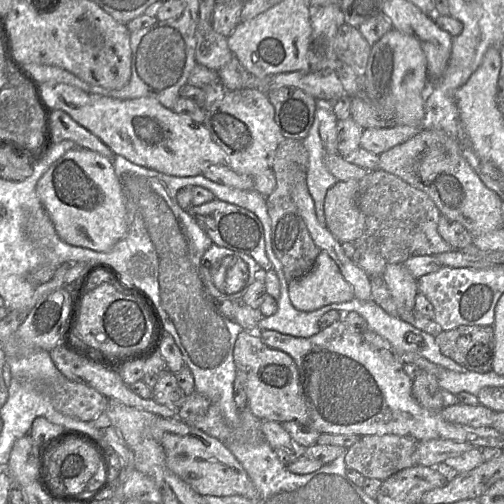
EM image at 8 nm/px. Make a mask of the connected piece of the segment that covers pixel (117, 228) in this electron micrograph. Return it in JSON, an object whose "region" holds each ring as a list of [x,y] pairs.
{"region":[[[74,148],[56,160],[36,184],[36,195],[65,243],[107,252],[128,231],[122,190],[113,162],[97,152]]]}

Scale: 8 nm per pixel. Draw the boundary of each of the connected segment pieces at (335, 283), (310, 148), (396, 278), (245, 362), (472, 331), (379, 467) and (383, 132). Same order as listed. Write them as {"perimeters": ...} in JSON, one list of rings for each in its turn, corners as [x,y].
{"perimeters":[[[[320,251],[313,268],[306,275],[288,282],[288,290],[292,305],[303,312],[347,302],[355,297],[352,286],[325,251]]],[[[314,117],[313,125],[302,142],[308,152],[306,184],[314,201],[317,220],[322,225],[326,225],[324,216],[326,193],[338,180],[326,167],[324,160],[326,150],[320,137],[319,125],[319,119]]],[[[388,263],[382,277],[398,307],[414,310],[418,279],[401,263]]],[[[243,330],[235,342],[234,363],[236,370],[245,374],[247,406],[257,418],[262,421],[310,425],[299,372],[287,353],[266,346],[256,332]]],[[[461,325],[435,336],[441,353],[467,370],[487,373],[492,370],[495,338],[492,326]]],[[[368,435],[346,450],[345,462],[347,469],[353,469],[365,478],[386,480],[395,473],[414,466],[413,454],[416,443],[411,437],[398,435]]],[[[408,125],[367,128],[362,132],[360,148],[381,155],[392,147],[410,140],[417,135],[421,129],[422,128]]]]}

